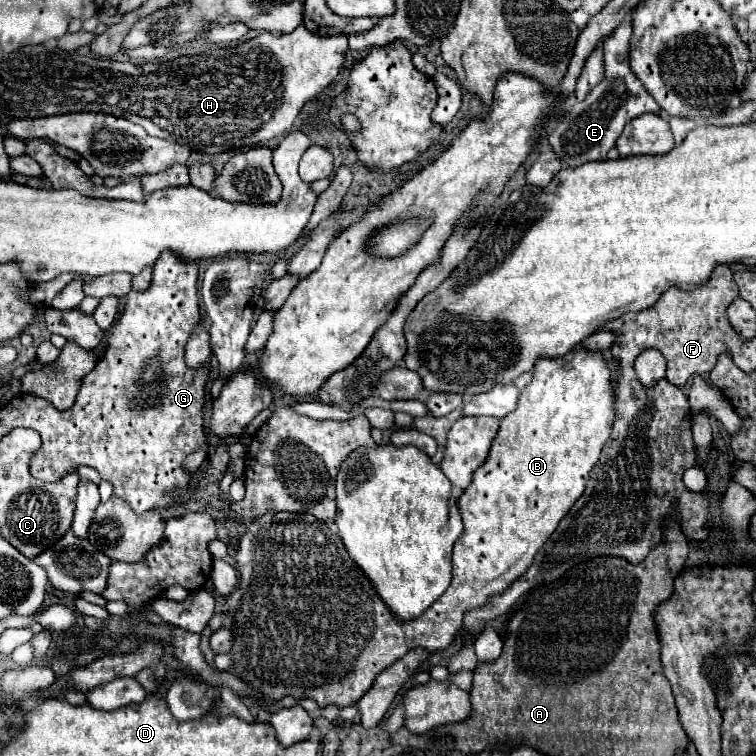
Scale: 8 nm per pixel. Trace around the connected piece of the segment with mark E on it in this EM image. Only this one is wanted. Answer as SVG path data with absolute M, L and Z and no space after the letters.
M630 13L624 17L624 23L604 41L604 61L606 61L606 77L600 85L596 85L590 95L576 103L562 121L550 131L548 143L562 161L564 167L580 167L590 161L602 161L606 159L606 153L616 145L616 139L620 137L624 123L644 115L644 113L658 113L658 103L646 93L644 85L636 79L636 75L630 69L628 53L630 53Z

